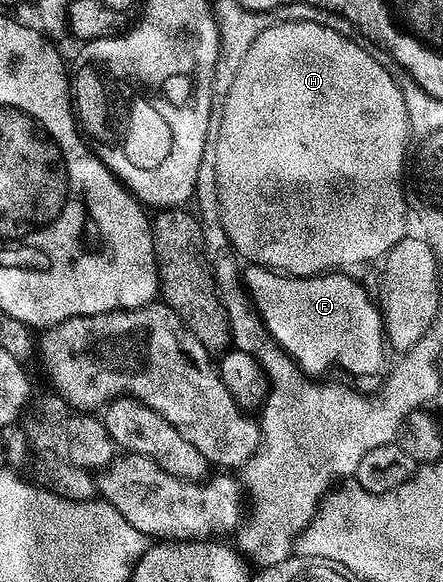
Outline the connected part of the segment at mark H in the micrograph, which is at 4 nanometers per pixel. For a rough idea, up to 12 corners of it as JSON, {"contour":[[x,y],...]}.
{"contour":[[308,20],[257,34],[213,132],[235,255],[365,266],[405,98]]}

